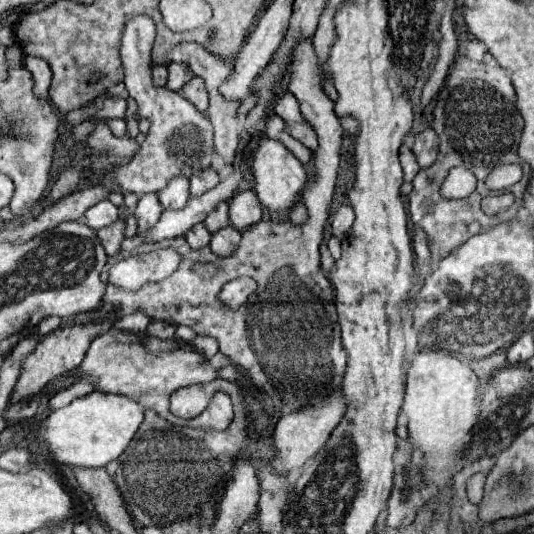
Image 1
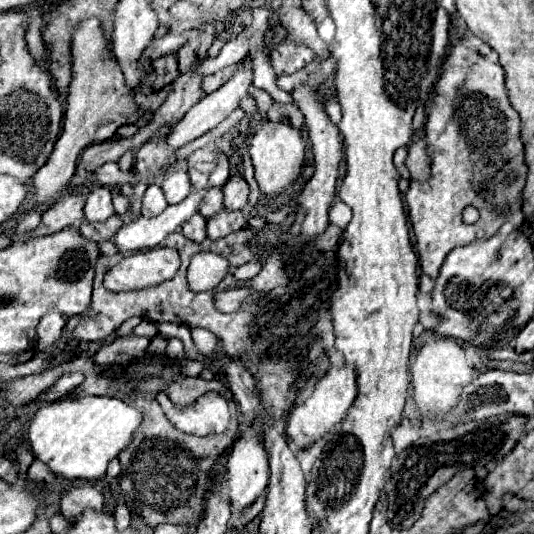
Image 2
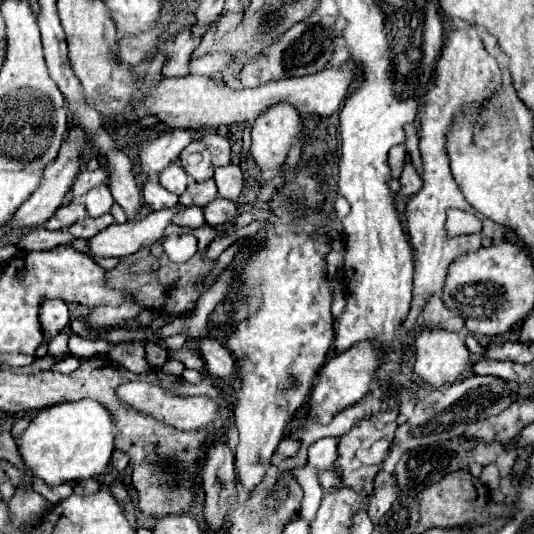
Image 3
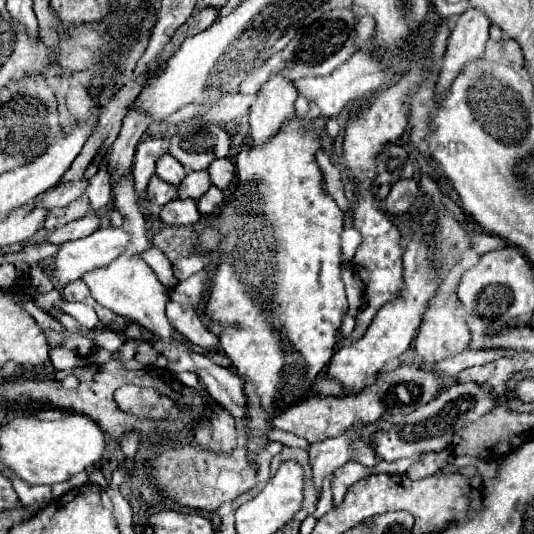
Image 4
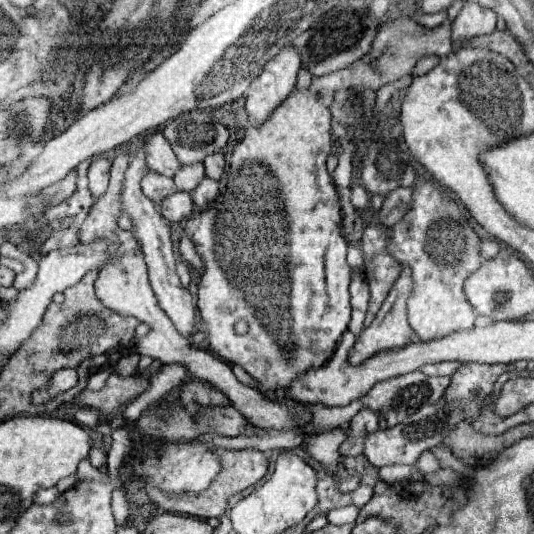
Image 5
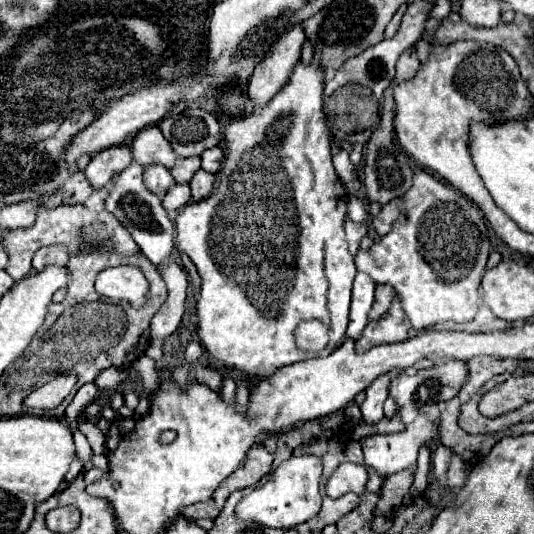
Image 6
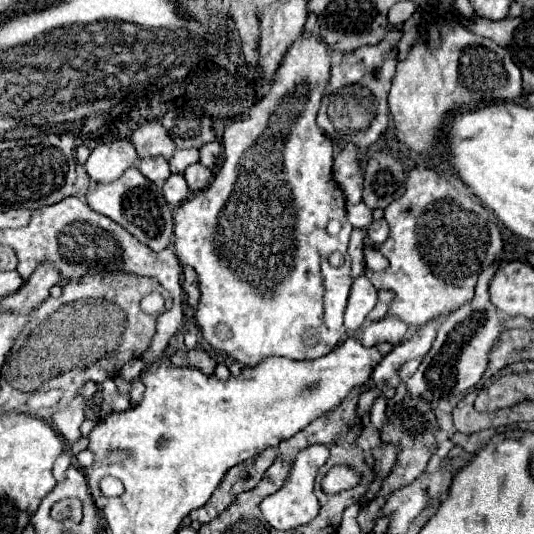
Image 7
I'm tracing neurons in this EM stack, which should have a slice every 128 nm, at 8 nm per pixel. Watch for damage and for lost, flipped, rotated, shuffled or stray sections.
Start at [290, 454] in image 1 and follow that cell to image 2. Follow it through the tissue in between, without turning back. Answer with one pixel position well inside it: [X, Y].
[333, 396]

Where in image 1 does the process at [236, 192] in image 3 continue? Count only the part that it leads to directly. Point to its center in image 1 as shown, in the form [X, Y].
[245, 210]

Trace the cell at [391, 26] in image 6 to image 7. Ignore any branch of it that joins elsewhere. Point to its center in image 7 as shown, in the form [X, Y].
[401, 12]

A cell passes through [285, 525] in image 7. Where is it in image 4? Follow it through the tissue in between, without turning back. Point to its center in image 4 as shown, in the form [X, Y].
[267, 514]

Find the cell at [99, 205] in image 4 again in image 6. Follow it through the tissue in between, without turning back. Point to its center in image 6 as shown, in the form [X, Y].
[113, 161]

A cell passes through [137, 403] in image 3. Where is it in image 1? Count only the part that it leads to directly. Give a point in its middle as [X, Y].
[141, 367]

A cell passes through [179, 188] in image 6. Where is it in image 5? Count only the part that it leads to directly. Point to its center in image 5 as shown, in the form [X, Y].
[177, 208]

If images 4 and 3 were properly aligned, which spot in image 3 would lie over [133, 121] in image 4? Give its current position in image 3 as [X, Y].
[133, 121]

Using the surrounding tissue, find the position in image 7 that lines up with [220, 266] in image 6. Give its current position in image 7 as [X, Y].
[220, 266]

